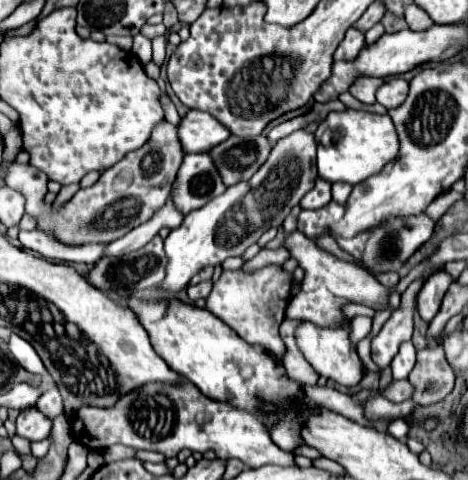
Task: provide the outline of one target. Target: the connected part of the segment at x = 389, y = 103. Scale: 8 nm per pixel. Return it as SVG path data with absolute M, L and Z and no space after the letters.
M391 78L377 90L377 102L383 104L387 110L397 108L405 102L407 88L409 88L409 84L403 78Z

